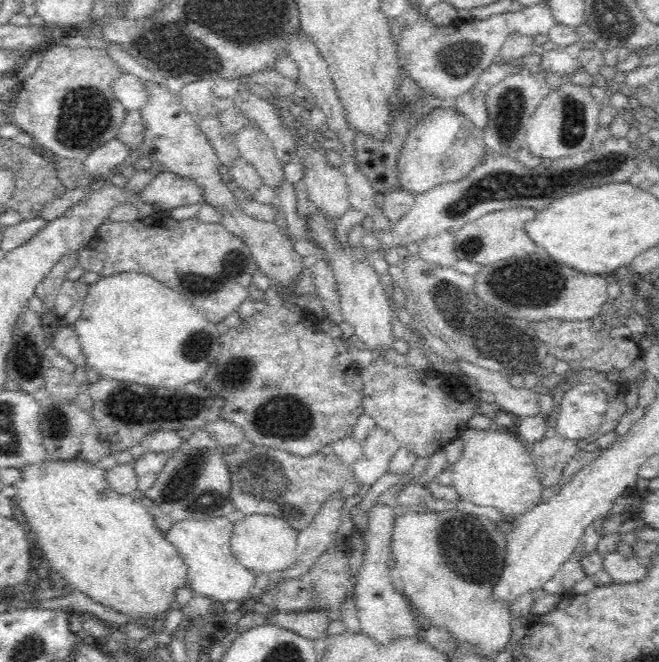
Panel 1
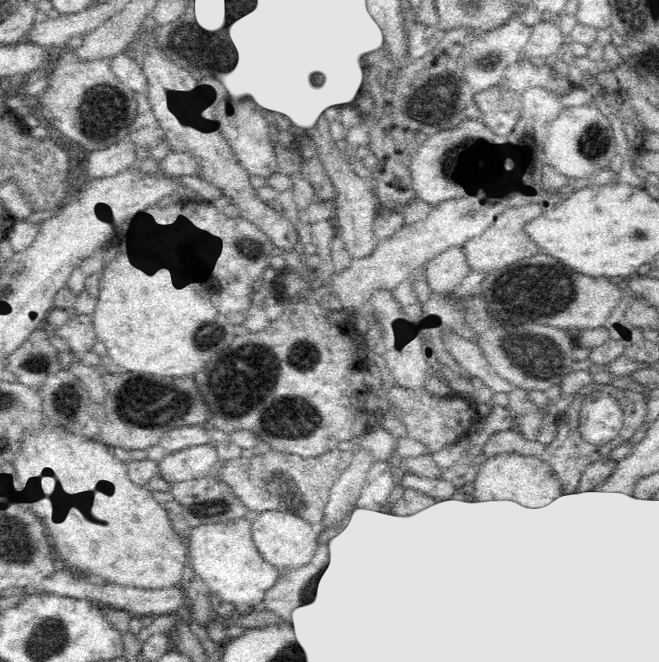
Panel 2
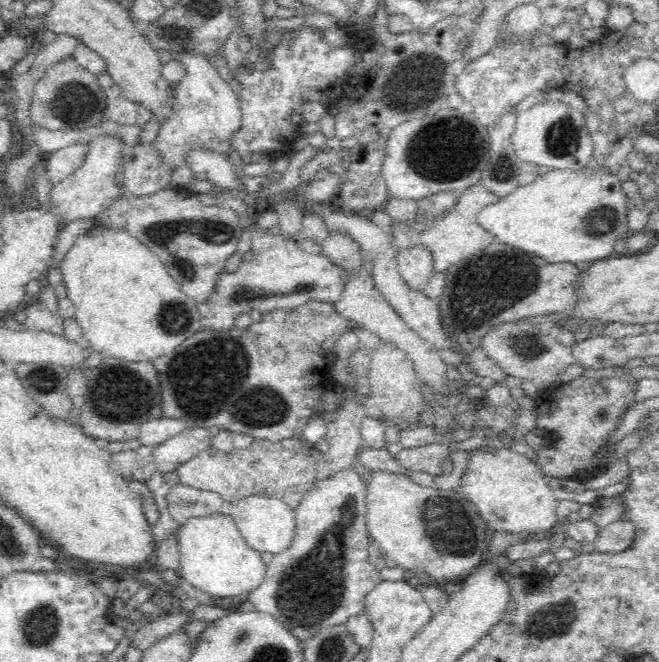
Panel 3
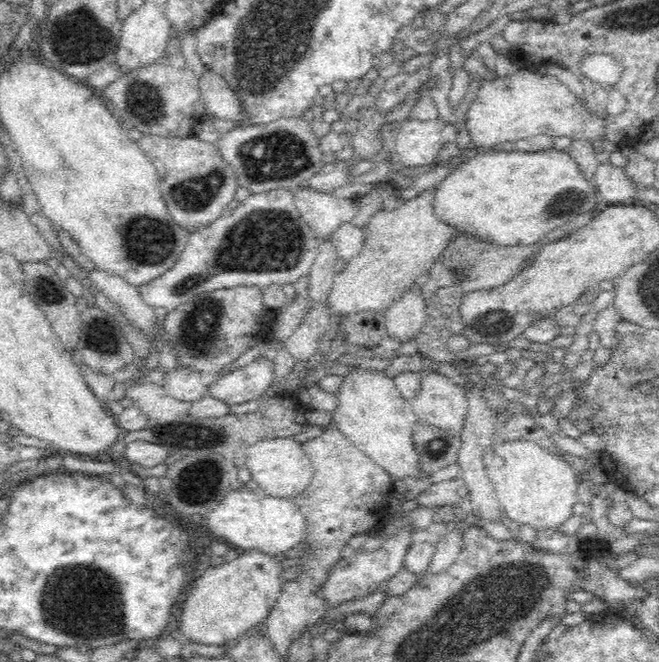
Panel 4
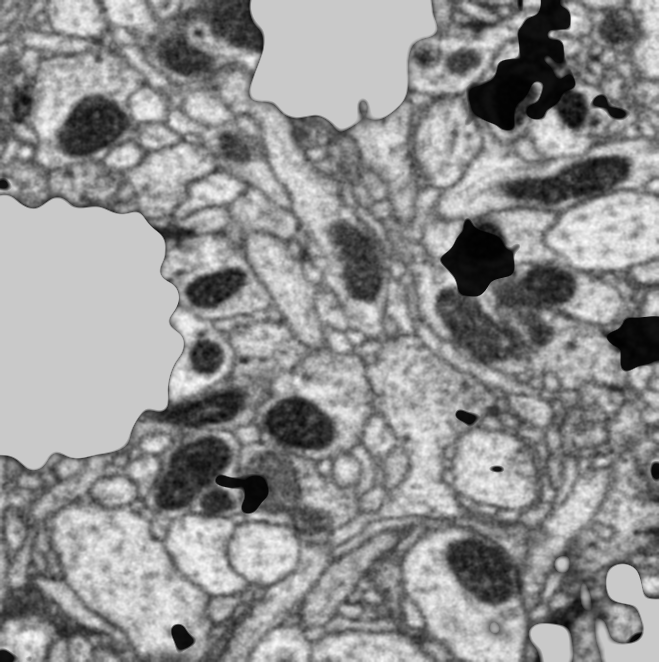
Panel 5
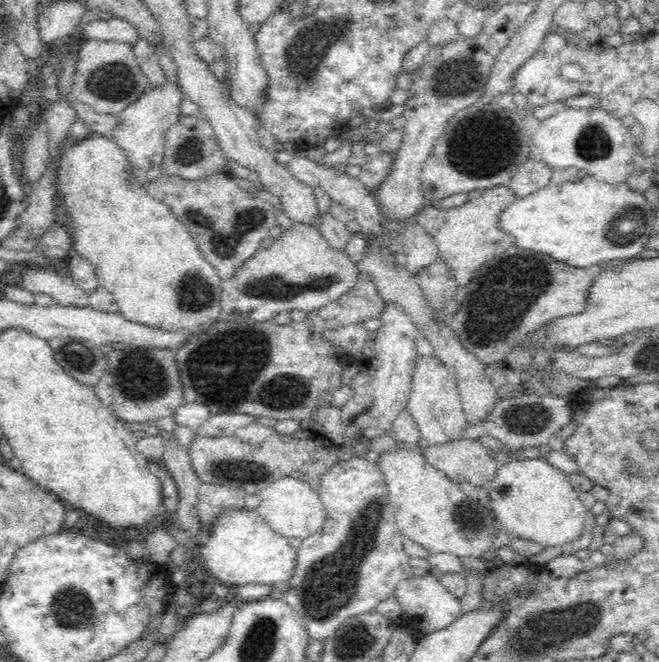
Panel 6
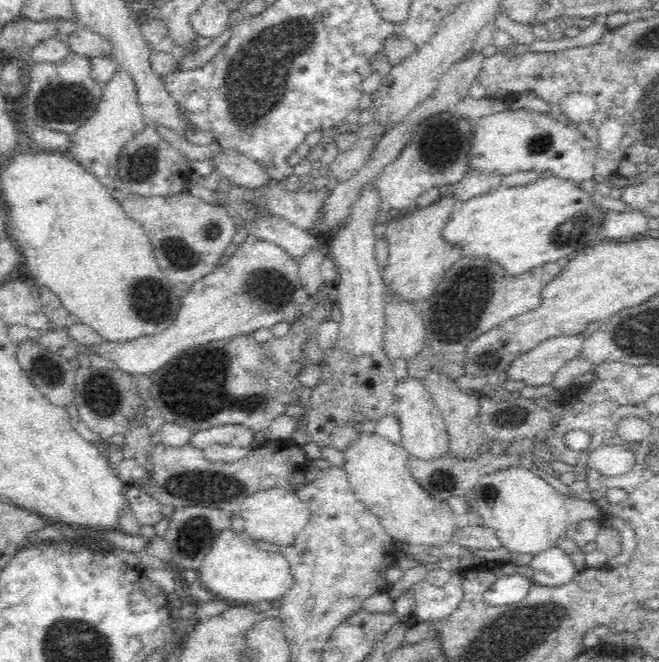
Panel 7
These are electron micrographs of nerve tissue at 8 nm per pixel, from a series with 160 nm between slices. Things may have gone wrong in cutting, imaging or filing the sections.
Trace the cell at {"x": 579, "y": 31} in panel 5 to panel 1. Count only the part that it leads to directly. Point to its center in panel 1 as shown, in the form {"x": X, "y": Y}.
{"x": 569, "y": 9}

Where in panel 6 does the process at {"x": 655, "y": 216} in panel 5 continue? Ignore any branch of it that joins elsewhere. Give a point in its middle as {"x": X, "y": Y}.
{"x": 583, "y": 223}

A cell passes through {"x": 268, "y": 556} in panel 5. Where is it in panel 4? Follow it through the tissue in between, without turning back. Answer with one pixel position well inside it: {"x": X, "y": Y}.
{"x": 281, "y": 467}

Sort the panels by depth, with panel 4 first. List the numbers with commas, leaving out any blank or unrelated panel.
4, 7, 6, 3, 2, 1, 5

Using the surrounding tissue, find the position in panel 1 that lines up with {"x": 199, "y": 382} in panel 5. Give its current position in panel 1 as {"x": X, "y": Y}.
{"x": 199, "y": 382}

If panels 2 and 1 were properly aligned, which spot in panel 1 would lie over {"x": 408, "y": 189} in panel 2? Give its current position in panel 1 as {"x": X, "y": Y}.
{"x": 385, "y": 182}

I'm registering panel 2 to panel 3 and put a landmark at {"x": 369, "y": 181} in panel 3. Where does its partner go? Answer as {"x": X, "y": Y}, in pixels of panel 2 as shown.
{"x": 392, "y": 187}

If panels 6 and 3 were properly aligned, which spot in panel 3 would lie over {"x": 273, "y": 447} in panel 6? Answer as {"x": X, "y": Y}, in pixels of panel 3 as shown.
{"x": 243, "y": 453}

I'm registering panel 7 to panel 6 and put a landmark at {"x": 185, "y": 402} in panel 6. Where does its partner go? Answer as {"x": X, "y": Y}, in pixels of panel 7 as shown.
{"x": 164, "y": 426}

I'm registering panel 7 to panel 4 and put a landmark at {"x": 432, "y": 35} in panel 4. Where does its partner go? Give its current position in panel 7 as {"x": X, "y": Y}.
{"x": 408, "y": 73}

